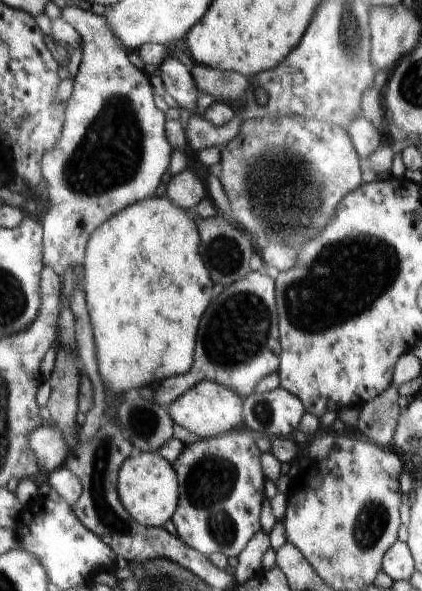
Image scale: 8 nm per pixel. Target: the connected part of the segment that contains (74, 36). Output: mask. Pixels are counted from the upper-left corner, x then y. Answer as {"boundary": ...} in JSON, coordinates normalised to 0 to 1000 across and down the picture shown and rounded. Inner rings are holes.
{"boundary":[[[126,30],[118,37],[123,64],[133,73],[156,78],[166,86],[168,100],[159,105],[156,115],[164,122],[164,146],[178,135],[178,125],[187,118],[192,98],[197,98],[197,81],[192,59],[187,59],[164,37],[154,37],[149,30]]]}

